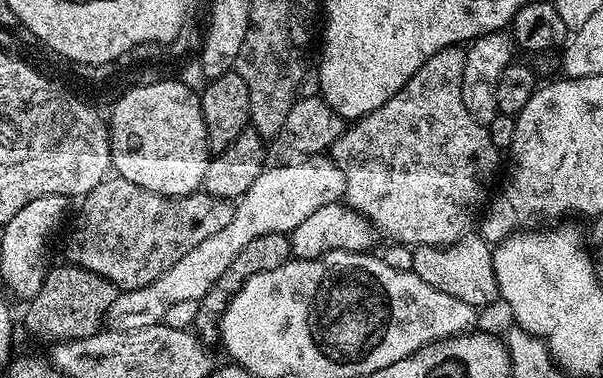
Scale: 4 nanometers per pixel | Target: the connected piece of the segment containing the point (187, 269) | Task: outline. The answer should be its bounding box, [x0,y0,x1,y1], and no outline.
[105,154,345,332]

